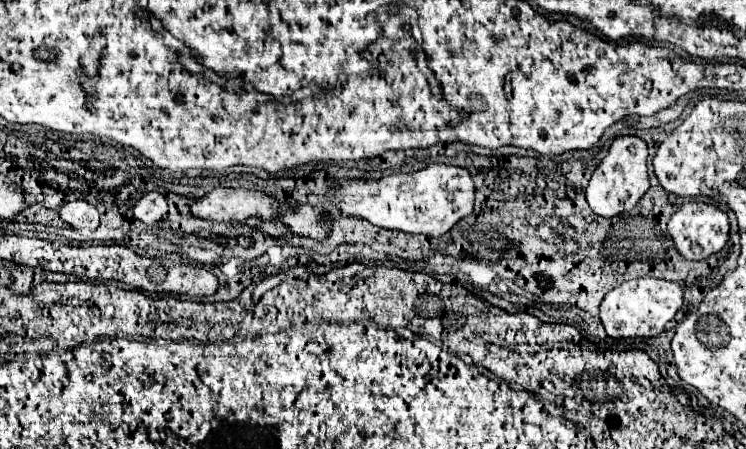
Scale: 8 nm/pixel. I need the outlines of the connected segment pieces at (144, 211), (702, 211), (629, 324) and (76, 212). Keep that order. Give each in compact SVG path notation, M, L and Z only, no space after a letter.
M148 192L140 202L138 202L138 220L152 226L156 224L164 214L168 212L166 198L160 192Z
M700 200L686 202L682 204L682 210L678 210L670 218L670 236L678 248L678 252L686 260L704 260L710 258L712 254L720 252L730 236L730 220L724 210L720 210L714 204L704 204Z
M636 278L610 290L600 304L600 318L610 338L652 338L664 332L664 326L682 308L682 288L664 278Z
M86 200L66 202L58 208L58 214L66 224L74 226L76 230L96 230L98 226L98 210Z

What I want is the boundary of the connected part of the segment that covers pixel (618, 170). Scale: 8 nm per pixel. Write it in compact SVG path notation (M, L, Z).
M620 136L612 142L608 156L598 164L586 188L586 200L594 214L602 218L614 218L618 214L628 214L628 208L640 202L644 192L650 188L646 158L646 142L636 136Z

